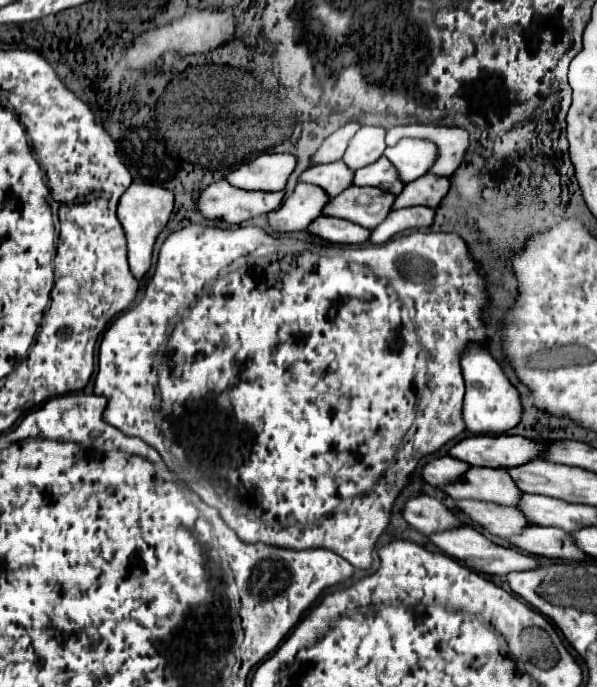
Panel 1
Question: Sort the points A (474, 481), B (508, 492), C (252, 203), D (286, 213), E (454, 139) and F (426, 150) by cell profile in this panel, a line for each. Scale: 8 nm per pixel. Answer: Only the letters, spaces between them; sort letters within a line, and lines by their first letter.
A B
C
D
E
F

